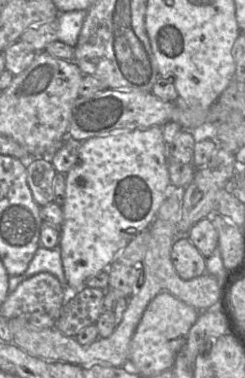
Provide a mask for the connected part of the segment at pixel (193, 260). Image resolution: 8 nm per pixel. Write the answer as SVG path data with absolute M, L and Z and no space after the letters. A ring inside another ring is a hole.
M180 236L171 247L171 260L175 271L183 280L191 280L206 272L206 258L187 236Z

